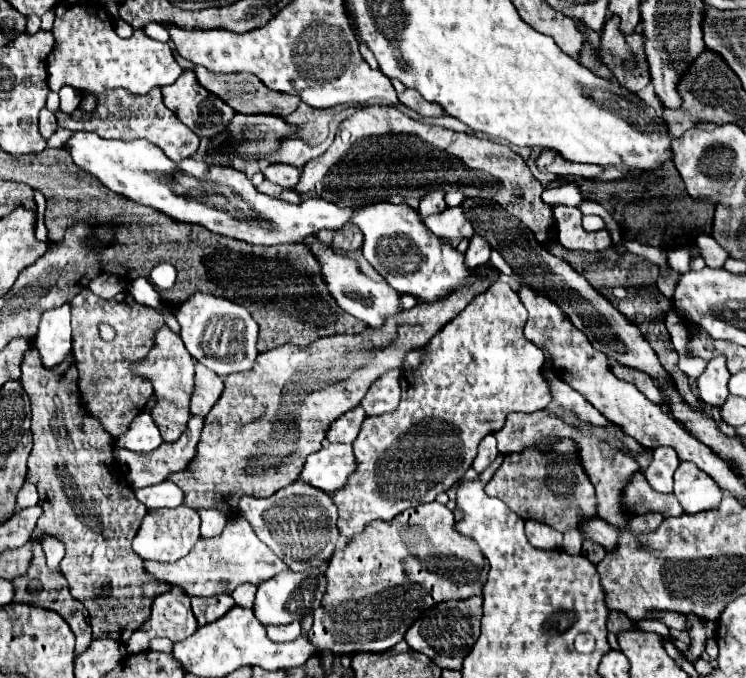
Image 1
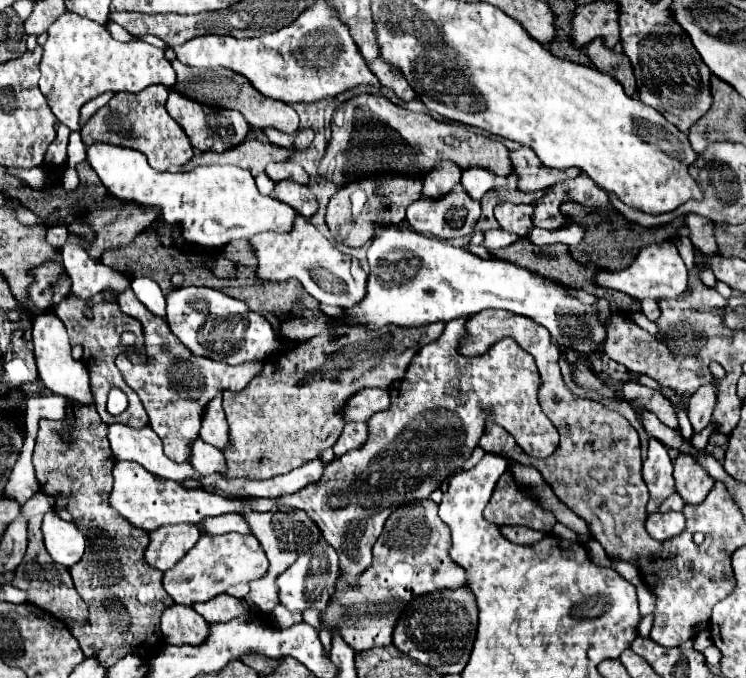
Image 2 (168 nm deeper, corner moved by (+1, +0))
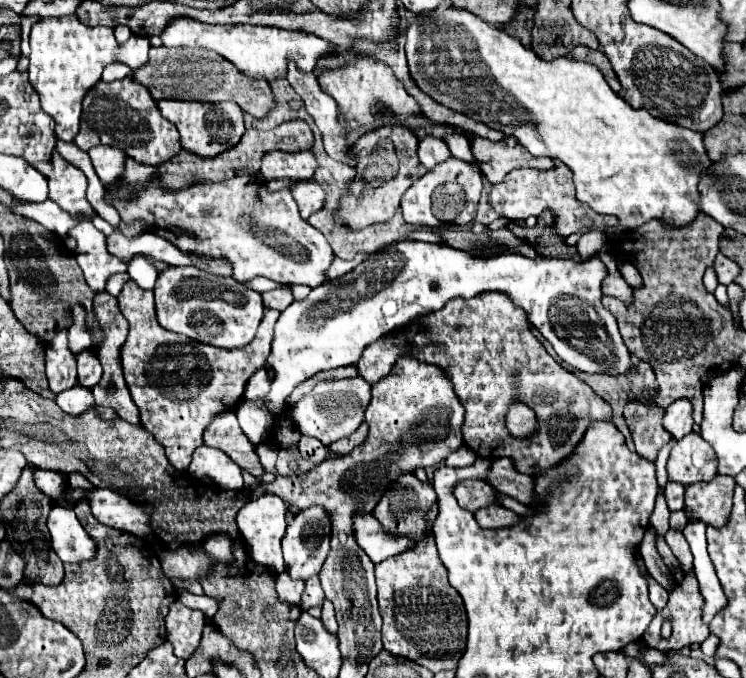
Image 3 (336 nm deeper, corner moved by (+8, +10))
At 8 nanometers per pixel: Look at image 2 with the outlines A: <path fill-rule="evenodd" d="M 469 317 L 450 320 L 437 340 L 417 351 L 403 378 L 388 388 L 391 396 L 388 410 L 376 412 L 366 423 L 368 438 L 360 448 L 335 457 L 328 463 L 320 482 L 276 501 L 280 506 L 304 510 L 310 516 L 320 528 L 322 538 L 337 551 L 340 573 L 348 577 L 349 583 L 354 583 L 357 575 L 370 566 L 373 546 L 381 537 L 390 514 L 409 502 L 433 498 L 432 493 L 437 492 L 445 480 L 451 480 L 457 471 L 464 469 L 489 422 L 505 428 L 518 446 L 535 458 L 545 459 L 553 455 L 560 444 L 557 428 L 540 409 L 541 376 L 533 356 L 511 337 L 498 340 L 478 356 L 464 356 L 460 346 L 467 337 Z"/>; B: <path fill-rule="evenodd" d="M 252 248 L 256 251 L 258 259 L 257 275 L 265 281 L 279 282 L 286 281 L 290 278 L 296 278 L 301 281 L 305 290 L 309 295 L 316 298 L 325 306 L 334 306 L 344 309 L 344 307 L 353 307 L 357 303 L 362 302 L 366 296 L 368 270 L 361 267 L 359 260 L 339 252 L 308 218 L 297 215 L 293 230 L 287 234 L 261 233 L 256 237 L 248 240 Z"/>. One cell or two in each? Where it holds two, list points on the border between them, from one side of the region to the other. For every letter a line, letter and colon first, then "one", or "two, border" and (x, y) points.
A: one
B: one

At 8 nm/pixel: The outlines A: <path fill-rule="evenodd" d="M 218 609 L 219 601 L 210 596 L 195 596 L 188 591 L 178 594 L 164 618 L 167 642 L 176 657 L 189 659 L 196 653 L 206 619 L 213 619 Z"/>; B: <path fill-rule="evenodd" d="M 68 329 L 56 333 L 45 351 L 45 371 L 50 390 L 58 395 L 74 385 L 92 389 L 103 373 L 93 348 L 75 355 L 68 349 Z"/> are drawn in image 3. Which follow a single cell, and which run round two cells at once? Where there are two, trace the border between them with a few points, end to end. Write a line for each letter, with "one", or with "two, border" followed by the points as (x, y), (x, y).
A: two, border (178, 598), (188, 607), (199, 609), (207, 617)
B: two, border (75, 355), (73, 358), (76, 361), (77, 384)

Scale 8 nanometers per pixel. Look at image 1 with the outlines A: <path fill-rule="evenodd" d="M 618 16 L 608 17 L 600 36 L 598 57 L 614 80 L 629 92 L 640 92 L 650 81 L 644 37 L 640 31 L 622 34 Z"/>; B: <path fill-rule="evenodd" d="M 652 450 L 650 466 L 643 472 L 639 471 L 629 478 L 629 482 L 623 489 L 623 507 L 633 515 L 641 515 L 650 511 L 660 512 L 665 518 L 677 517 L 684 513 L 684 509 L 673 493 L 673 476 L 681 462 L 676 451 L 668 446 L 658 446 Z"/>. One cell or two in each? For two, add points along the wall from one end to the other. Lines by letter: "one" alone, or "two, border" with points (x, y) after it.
A: one
B: two, border (643, 472), (646, 481), (651, 487), (661, 492), (672, 493)

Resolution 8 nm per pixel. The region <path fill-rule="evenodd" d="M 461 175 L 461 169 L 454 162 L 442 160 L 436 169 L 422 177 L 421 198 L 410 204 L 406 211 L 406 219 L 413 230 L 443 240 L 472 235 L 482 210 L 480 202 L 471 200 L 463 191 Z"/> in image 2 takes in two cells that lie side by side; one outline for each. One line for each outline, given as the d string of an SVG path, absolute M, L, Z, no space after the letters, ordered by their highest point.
M442 160L436 169L422 177L421 198L441 199L460 185L461 169L454 162Z
M461 185L454 187L449 194L441 199L420 198L410 204L406 211L406 219L416 232L431 235L443 240L458 238L473 233L477 221L482 216L480 202L471 200Z

